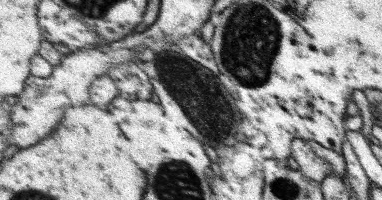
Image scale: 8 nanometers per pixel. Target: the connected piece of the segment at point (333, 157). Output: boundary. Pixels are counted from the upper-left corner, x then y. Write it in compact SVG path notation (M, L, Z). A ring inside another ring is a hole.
M296 139L291 145L291 157L300 163L300 171L320 183L330 174L346 176L346 161L341 153L316 141Z

